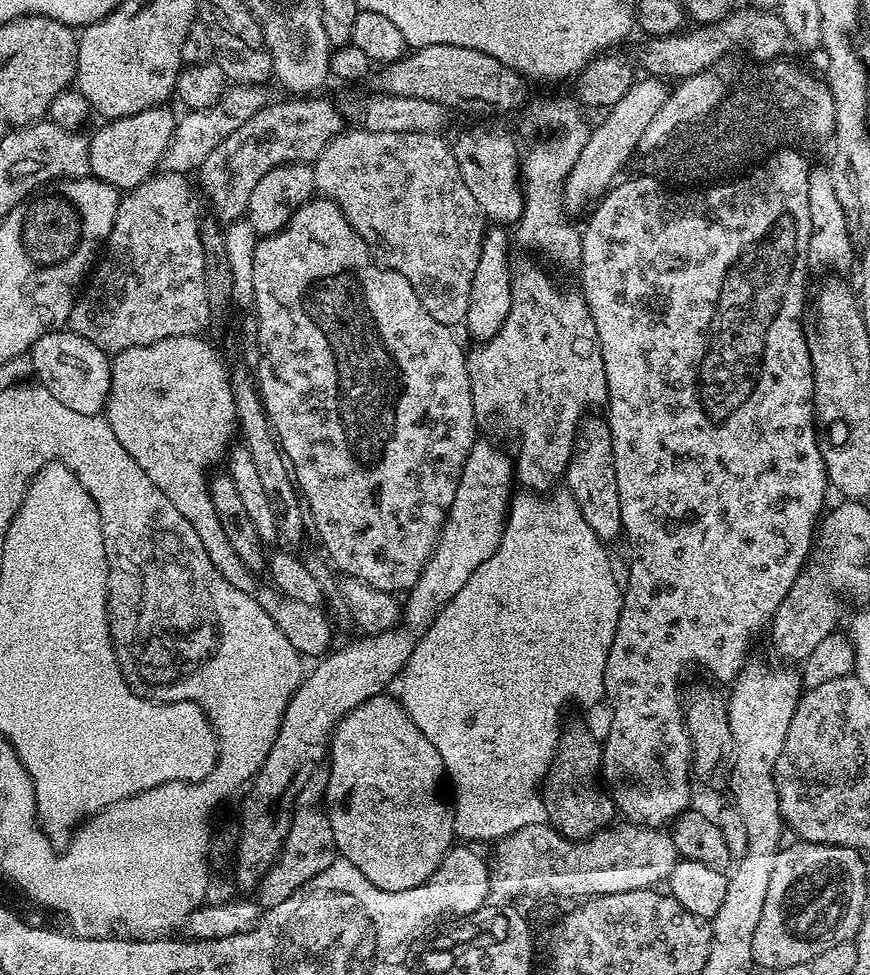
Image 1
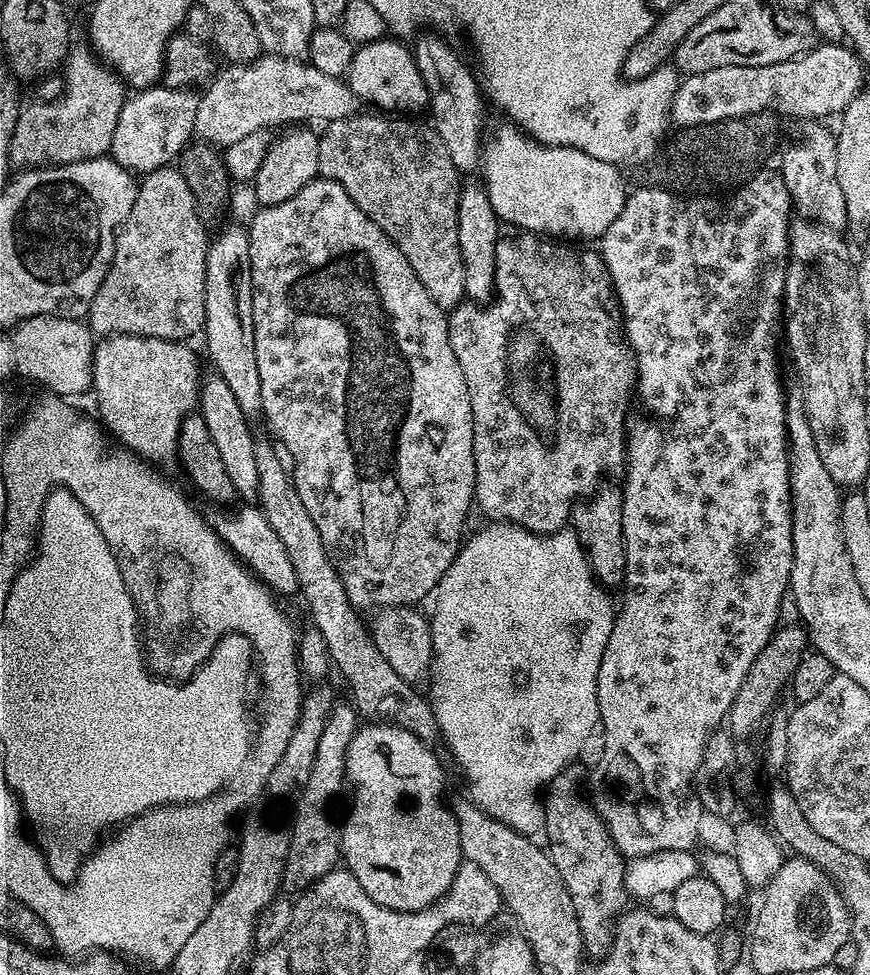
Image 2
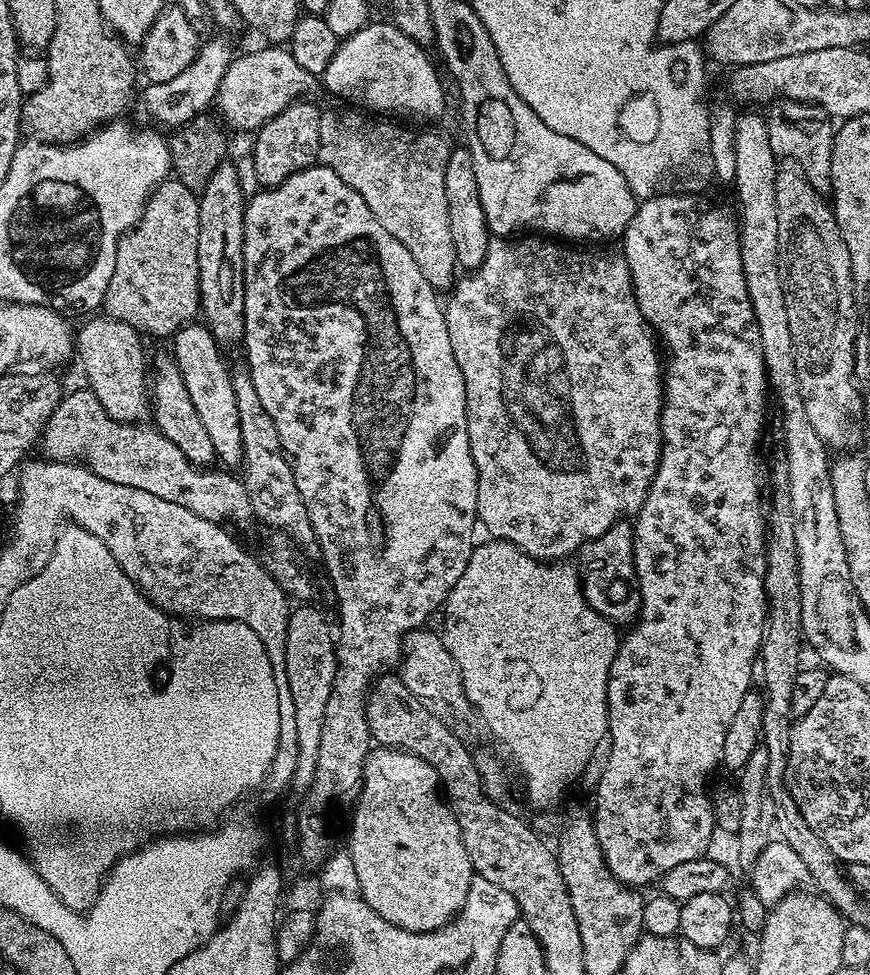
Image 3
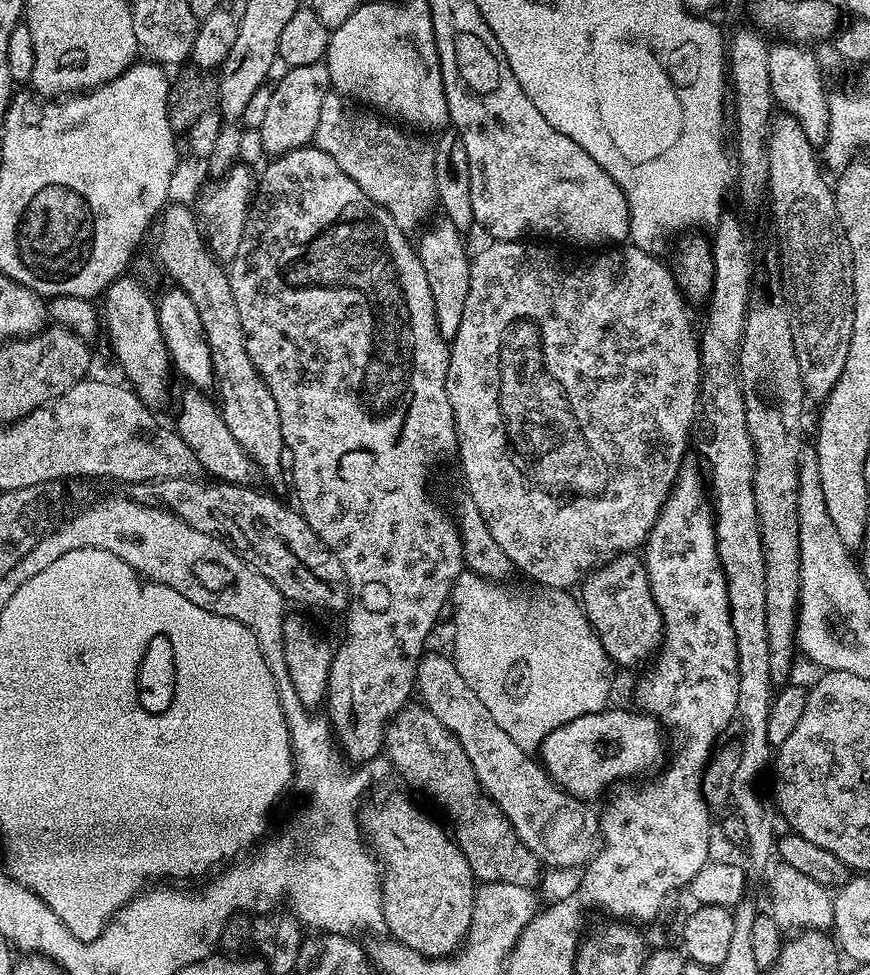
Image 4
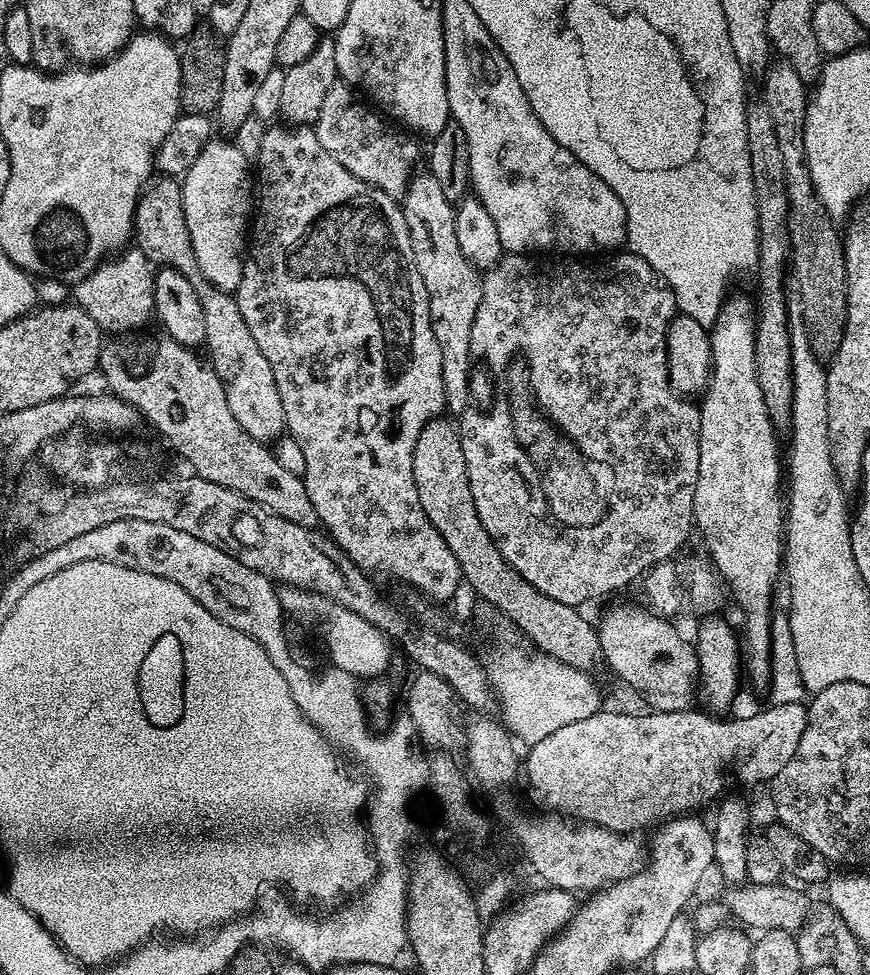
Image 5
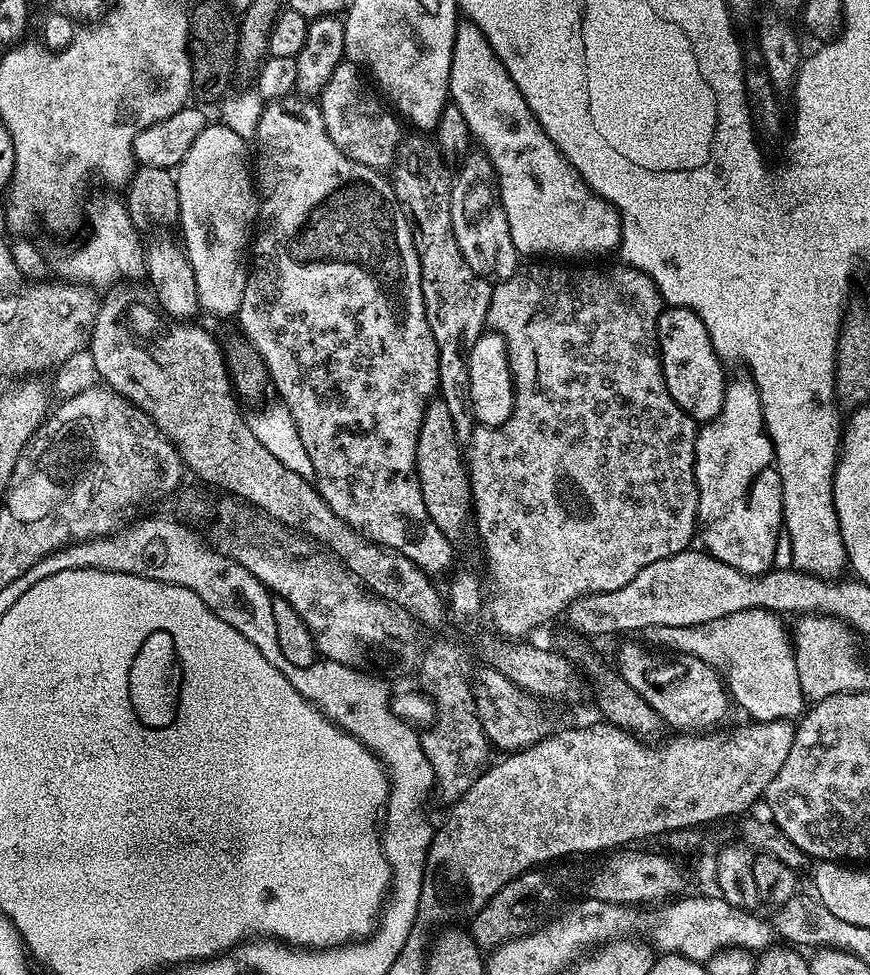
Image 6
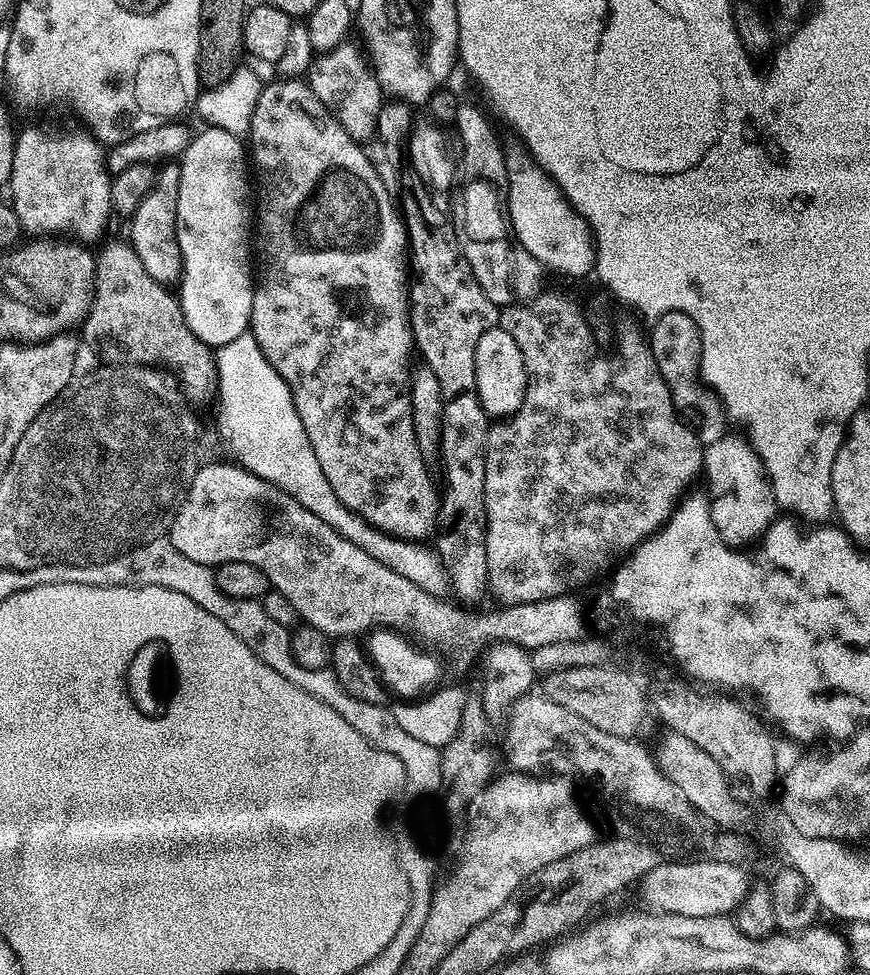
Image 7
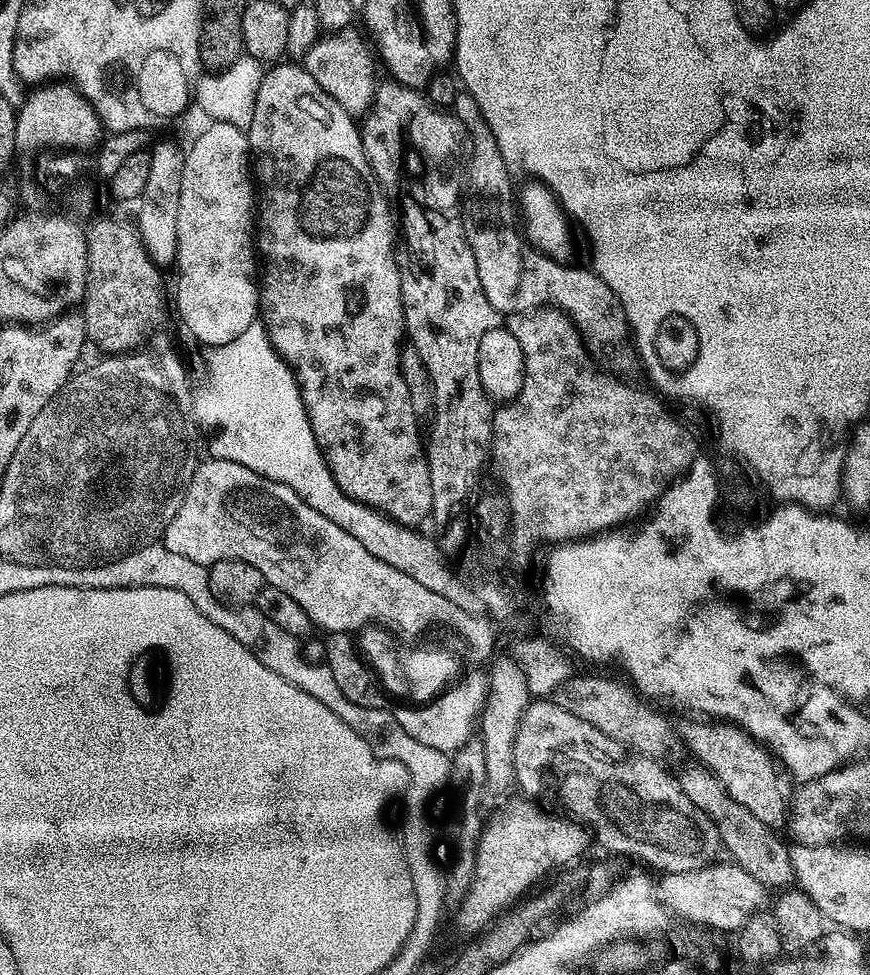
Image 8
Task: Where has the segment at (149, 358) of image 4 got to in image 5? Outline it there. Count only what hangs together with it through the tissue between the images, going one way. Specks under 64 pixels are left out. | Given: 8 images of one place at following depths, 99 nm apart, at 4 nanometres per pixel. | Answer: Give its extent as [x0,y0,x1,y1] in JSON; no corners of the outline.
[74,246,156,334]

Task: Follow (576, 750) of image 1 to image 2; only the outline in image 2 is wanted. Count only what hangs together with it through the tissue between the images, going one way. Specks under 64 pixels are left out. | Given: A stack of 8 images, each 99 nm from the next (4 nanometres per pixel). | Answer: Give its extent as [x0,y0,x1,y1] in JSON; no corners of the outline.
[542,766,630,958]

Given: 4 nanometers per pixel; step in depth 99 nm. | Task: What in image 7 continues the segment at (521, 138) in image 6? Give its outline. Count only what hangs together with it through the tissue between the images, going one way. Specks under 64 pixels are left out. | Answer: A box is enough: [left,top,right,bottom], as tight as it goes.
[508,151,592,274]

